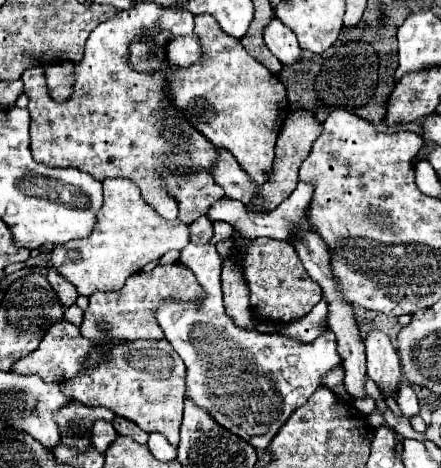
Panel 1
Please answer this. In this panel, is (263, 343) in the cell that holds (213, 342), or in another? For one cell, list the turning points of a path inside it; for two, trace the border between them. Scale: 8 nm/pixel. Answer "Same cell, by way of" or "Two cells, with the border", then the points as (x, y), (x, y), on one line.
Same cell, by way of (238, 344)

